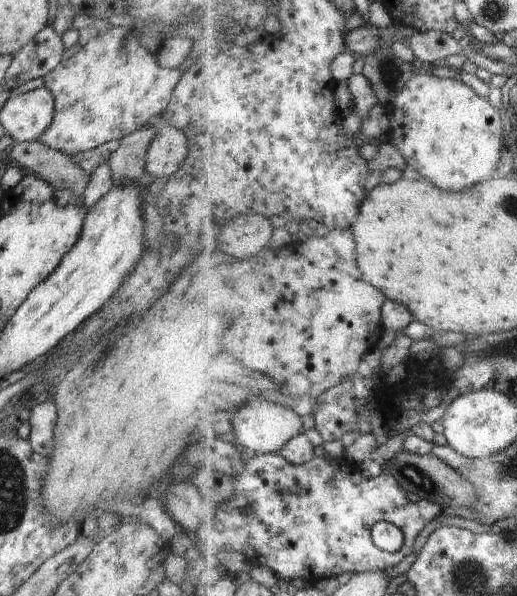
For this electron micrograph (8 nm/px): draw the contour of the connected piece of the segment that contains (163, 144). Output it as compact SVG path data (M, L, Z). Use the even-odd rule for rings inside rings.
M163 124L151 140L145 156L148 179L171 177L187 158L189 141L182 130Z

